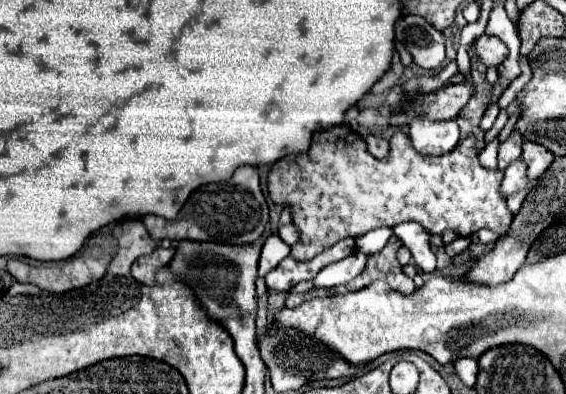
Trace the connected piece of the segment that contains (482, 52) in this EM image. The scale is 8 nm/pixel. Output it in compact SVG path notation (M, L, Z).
M480 35L474 41L474 53L476 53L478 63L482 63L486 67L496 67L496 65L500 65L506 59L508 49L506 49L506 45L498 37Z

